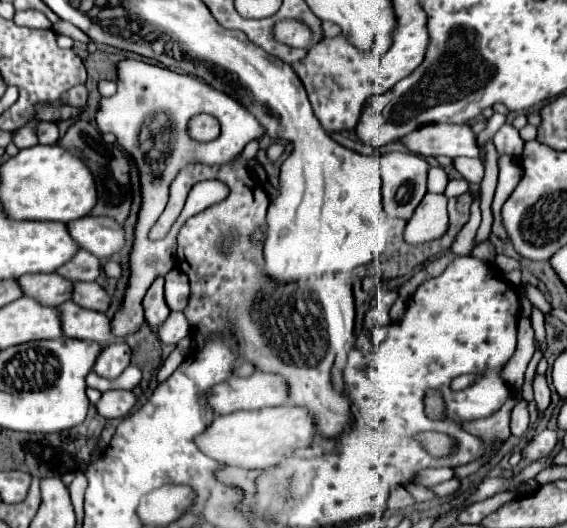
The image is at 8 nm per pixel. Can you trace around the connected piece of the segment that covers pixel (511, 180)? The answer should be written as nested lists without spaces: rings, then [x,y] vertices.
[[[500,154],[498,158],[498,166],[500,166],[500,176],[498,176],[498,188],[494,194],[494,202],[492,202],[492,212],[494,212],[494,224],[492,224],[492,232],[496,236],[500,236],[502,240],[508,240],[502,222],[500,222],[500,208],[506,202],[506,198],[512,194],[512,190],[516,188],[516,184],[522,178],[522,166],[520,160],[508,156],[508,154]]]

